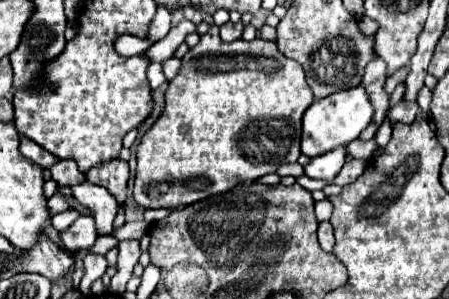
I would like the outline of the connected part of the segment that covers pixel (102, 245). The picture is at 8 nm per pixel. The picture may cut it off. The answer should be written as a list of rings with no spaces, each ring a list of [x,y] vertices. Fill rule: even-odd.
[[[113,235],[98,236],[89,252],[105,255],[110,249],[117,247],[118,243]]]

